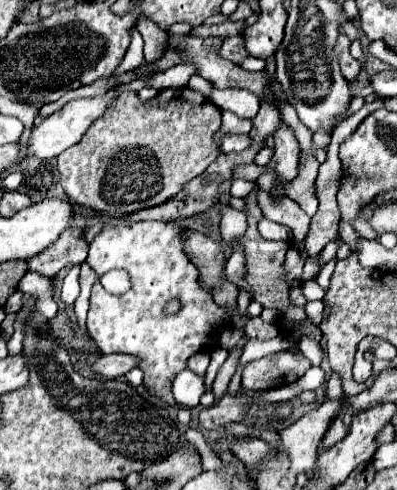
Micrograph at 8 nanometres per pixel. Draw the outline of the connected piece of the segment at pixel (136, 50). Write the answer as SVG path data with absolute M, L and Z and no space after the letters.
M135 28L131 32L131 46L129 46L123 62L119 64L119 68L113 74L123 74L123 72L129 72L129 70L135 70L141 64L143 64L143 38L141 38L139 30Z

